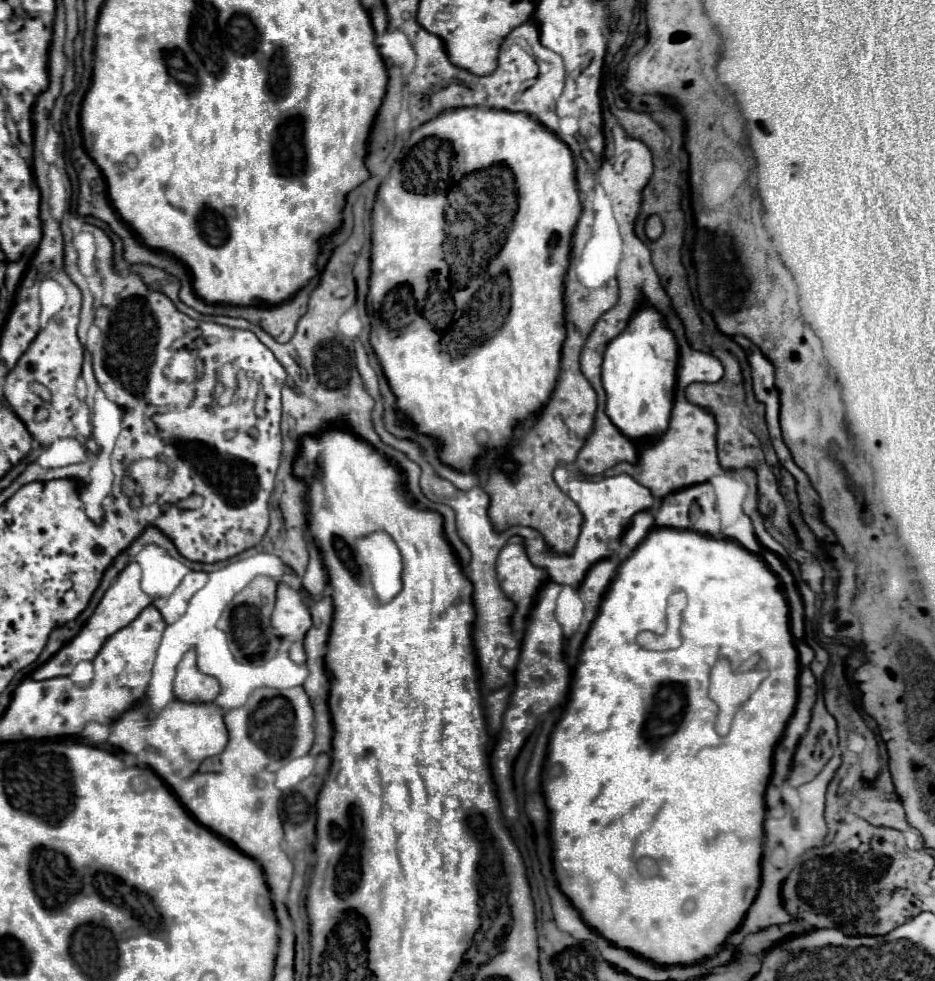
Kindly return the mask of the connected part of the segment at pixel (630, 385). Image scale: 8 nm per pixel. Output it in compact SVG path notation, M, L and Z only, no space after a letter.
M643 305L605 351L603 387L607 391L607 415L613 425L629 439L643 439L665 431L673 405L673 389L677 375L677 341L667 329L663 315L651 305Z

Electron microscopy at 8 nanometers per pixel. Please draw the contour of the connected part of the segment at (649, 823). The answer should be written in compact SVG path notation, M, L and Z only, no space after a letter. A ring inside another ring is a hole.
M655 527L651 533L639 543L639 547L621 563L615 579L595 621L591 623L589 635L585 637L583 651L579 655L579 665L573 677L571 701L565 709L565 715L555 725L555 731L549 739L549 755L547 755L547 773L543 777L545 801L551 813L551 839L553 839L553 865L557 873L559 887L565 895L569 895L571 903L585 915L587 923L593 923L605 939L613 939L617 947L633 947L633 951L641 951L641 955L653 955L653 959L661 959L661 963L695 963L697 959L705 959L705 955L713 955L721 943L725 943L729 931L741 923L745 911L751 907L757 887L761 881L761 853L763 853L763 817L765 817L765 789L771 775L771 757L773 745L781 737L785 723L789 721L795 703L797 703L797 677L799 677L799 659L793 647L793 637L789 631L789 603L781 591L779 577L769 569L769 565L741 547L731 539L713 539L699 531L689 529L673 529L673 527ZM683 589L687 593L687 607L683 611L683 643L677 649L669 651L647 651L635 643L635 635L641 631L665 631L665 607L667 597L675 591ZM761 653L767 661L769 679L765 679L755 695L741 705L737 715L727 725L727 731L717 731L719 723L719 707L707 697L709 689L709 671L719 659L719 655L727 655L731 661L745 661L747 655Z

